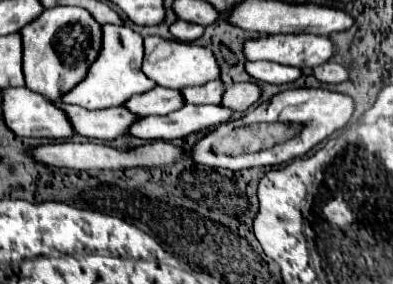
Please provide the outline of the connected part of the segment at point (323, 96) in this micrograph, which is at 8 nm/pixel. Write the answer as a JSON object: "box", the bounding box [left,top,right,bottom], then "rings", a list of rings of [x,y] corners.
{"box":[186,89,354,171],"rings":[[[288,89],[282,91],[278,95],[274,95],[270,101],[260,103],[252,113],[234,119],[234,125],[250,125],[250,123],[294,123],[298,125],[298,133],[284,141],[278,143],[270,149],[262,149],[256,153],[248,153],[248,155],[236,155],[236,157],[228,157],[228,155],[214,155],[212,151],[208,151],[206,147],[198,147],[198,143],[186,151],[186,155],[190,155],[190,159],[194,163],[202,163],[208,167],[222,167],[222,169],[230,169],[230,171],[240,171],[240,169],[250,169],[250,167],[272,167],[272,165],[282,165],[288,163],[296,157],[306,155],[312,147],[316,147],[318,143],[322,143],[326,137],[330,137],[334,131],[342,129],[350,117],[354,113],[354,101],[350,101],[350,97],[344,97],[340,93],[334,91],[326,91],[326,89]]]}

